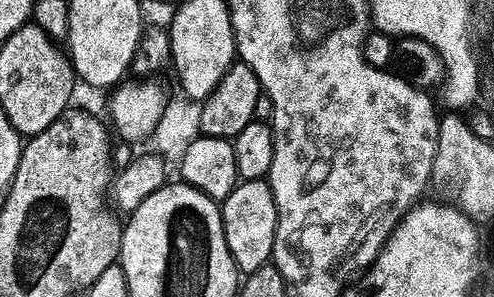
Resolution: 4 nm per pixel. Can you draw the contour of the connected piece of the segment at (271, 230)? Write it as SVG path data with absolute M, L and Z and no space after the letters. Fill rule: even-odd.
M241 181L236 190L230 192L229 198L222 202L222 213L226 244L230 256L236 261L237 271L241 275L249 276L269 265L272 262L276 233L280 227L278 204L274 200L271 185L267 181Z

